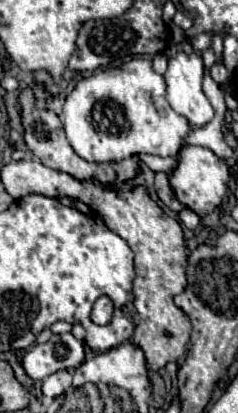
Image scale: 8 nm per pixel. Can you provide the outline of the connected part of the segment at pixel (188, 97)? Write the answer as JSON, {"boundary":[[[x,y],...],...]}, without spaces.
{"boundary":[[[184,52],[170,58],[164,74],[168,104],[174,112],[188,118],[192,126],[204,126],[214,118],[214,108],[202,92],[202,74],[202,56]]]}

